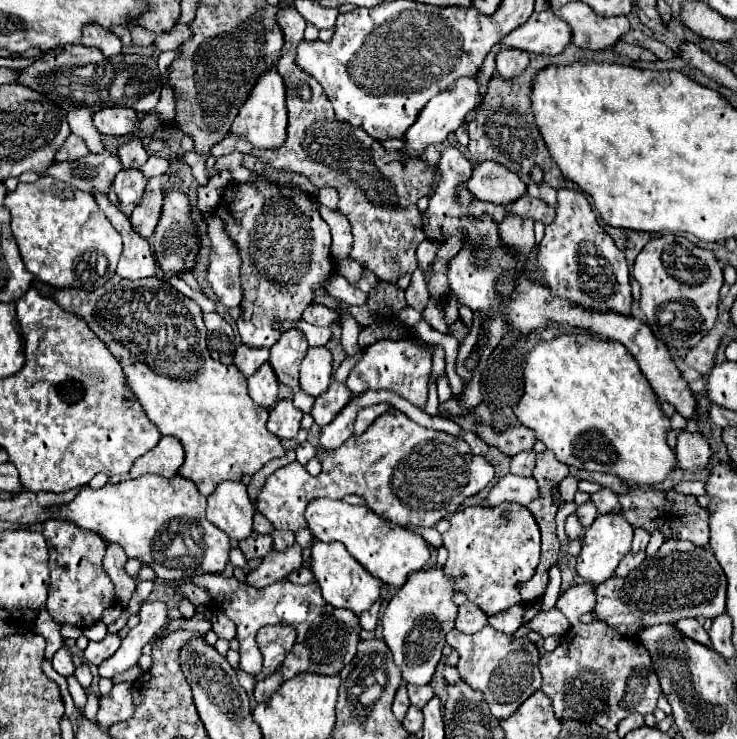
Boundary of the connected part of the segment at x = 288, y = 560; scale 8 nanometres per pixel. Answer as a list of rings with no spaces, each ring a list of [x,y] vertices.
[[[294,544],[286,548],[284,552],[272,550],[256,570],[250,570],[246,574],[244,584],[254,588],[264,588],[268,584],[274,584],[282,578],[286,578],[290,572],[298,570],[302,566],[302,548],[300,544]]]

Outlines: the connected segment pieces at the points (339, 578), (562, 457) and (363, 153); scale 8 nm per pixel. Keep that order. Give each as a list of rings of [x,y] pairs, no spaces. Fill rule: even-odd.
[[[314,542],[312,546],[312,560],[310,560],[310,570],[314,572],[316,582],[322,588],[322,596],[328,604],[336,608],[348,608],[356,616],[364,610],[368,610],[376,600],[380,600],[380,590],[382,590],[382,580],[374,578],[360,562],[356,562],[350,552],[344,548],[340,542]]]
[[[566,334],[566,336],[558,336],[558,338],[550,340],[550,342],[542,342],[526,358],[526,368],[524,368],[524,396],[518,402],[518,406],[514,408],[514,412],[516,412],[518,420],[526,428],[532,428],[536,432],[536,438],[542,440],[546,444],[546,448],[552,450],[556,454],[556,458],[560,462],[568,464],[570,468],[576,468],[576,470],[578,468],[586,468],[586,470],[614,474],[614,476],[618,476],[626,484],[632,482],[632,484],[640,484],[640,486],[656,486],[656,484],[664,482],[670,476],[670,472],[676,468],[676,452],[666,442],[666,434],[670,432],[670,418],[662,412],[660,400],[656,400],[656,392],[652,392],[652,386],[648,384],[646,376],[640,372],[640,366],[636,364],[636,358],[620,342],[594,340],[594,338],[586,338],[586,336],[580,336],[580,334]]]
[[[294,4],[278,12],[278,24],[286,40],[276,70],[286,84],[288,138],[278,150],[260,150],[242,136],[228,132],[222,142],[212,146],[212,156],[220,158],[232,152],[248,152],[274,168],[306,174],[316,188],[334,186],[340,194],[338,210],[344,212],[352,224],[354,246],[350,258],[364,264],[380,280],[396,284],[400,276],[412,274],[418,268],[416,248],[426,236],[422,232],[422,216],[416,202],[430,192],[434,170],[420,158],[404,158],[400,152],[384,150],[380,142],[372,148],[374,138],[362,128],[340,124],[322,86],[296,64],[296,48],[304,40],[306,22]]]

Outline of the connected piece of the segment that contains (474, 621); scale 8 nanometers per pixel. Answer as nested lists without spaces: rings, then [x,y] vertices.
[[[466,602],[458,608],[456,630],[464,632],[464,634],[472,634],[472,632],[478,632],[480,628],[484,628],[486,624],[488,624],[488,614],[482,608],[476,608],[476,604]]]

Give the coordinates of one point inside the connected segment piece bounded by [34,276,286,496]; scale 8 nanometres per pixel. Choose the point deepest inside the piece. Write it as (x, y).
(157, 334)

